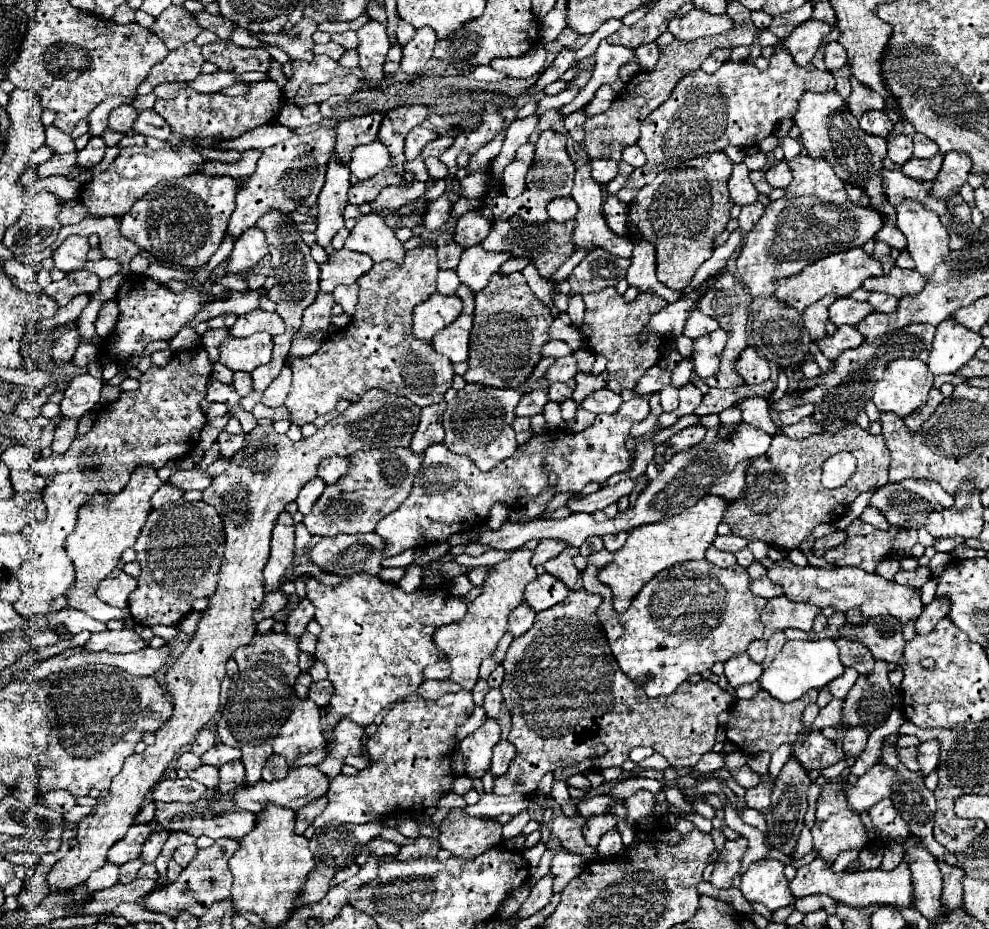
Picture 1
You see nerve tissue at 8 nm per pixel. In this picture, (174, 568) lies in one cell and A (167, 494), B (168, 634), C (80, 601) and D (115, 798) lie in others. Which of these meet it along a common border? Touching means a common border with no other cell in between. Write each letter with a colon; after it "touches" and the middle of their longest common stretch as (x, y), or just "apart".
A: touches (166, 503)
B: touches (164, 624)
C: touches (141, 528)
D: touches (224, 541)

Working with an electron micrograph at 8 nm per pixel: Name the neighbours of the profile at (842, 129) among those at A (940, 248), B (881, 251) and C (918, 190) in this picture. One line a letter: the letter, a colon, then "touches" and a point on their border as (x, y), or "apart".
A: touches (898, 228)
B: touches (884, 242)
C: touches (884, 191)

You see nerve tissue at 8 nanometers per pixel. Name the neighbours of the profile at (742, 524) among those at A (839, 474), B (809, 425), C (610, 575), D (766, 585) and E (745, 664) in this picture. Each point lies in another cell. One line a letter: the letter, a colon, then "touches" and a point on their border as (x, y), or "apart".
A: touches (830, 456)
B: touches (801, 438)
C: touches (726, 511)
D: apart
E: apart

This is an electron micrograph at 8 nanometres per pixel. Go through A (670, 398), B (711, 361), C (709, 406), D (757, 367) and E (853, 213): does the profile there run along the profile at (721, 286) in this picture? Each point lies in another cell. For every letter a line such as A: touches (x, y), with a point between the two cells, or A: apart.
A: apart
B: touches (722, 352)
C: touches (721, 388)
D: touches (734, 367)
E: touches (742, 283)

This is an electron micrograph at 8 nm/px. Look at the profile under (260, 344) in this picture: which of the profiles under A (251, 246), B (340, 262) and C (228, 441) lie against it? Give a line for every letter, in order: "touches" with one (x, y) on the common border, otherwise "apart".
A: apart
B: apart
C: apart

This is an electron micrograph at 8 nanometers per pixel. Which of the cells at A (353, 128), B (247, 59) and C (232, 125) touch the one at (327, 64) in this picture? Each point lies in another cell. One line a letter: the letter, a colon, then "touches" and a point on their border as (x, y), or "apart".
A: apart
B: apart
C: touches (283, 95)

